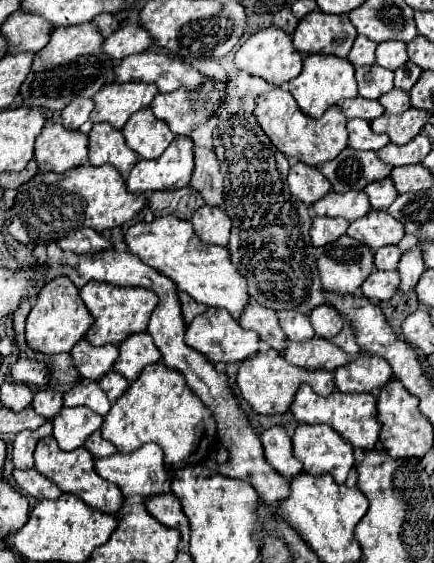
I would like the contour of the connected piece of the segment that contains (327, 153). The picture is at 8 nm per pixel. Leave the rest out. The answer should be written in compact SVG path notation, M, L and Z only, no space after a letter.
M275 87L263 93L255 105L255 121L261 125L265 135L273 141L273 145L285 153L285 157L293 161L303 161L307 165L319 167L321 163L335 159L347 147L347 119L341 113L341 107L329 107L321 119L313 119L299 111L297 101L289 91Z

